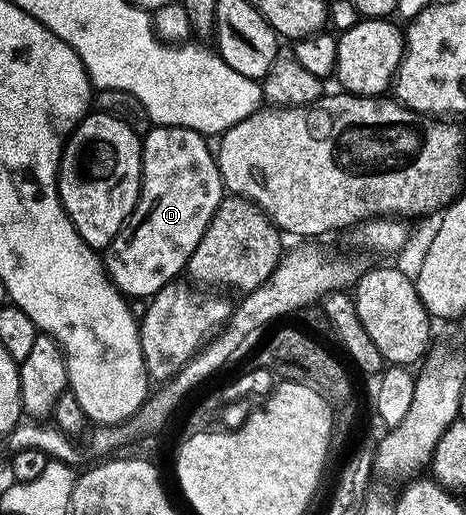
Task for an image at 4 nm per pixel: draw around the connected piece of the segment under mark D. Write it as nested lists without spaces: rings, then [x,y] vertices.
[[[154,126],[152,130],[143,139],[141,196],[137,208],[126,221],[119,237],[115,237],[103,255],[106,272],[114,287],[133,301],[152,299],[167,284],[178,282],[186,274],[191,257],[199,249],[203,237],[211,230],[215,213],[227,197],[214,148],[209,148],[210,140],[206,136],[186,127]]]

